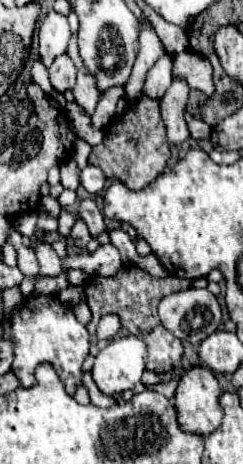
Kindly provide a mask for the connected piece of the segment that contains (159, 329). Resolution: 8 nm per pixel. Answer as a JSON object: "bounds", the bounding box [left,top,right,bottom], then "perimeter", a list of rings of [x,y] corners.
{"bounds":[85,265,191,373],"perimeter":[[[135,265],[123,267],[115,277],[99,277],[99,275],[95,275],[95,277],[91,277],[91,281],[85,287],[87,305],[89,305],[91,313],[93,313],[93,317],[91,317],[87,327],[93,329],[97,325],[97,321],[99,321],[99,315],[117,313],[121,317],[121,323],[123,323],[121,335],[135,335],[147,345],[147,351],[149,351],[147,369],[155,371],[155,373],[171,371],[173,367],[179,365],[179,361],[183,357],[183,343],[181,343],[181,339],[173,337],[161,325],[159,315],[157,315],[157,305],[159,305],[159,301],[165,295],[175,293],[175,291],[183,291],[187,287],[191,287],[189,279],[181,279],[181,277],[175,277],[175,275],[169,275],[169,277],[163,277],[163,279],[155,279],[149,273],[143,273]]]}

